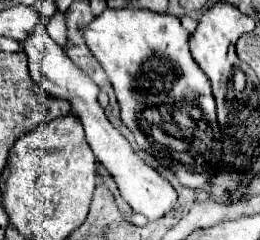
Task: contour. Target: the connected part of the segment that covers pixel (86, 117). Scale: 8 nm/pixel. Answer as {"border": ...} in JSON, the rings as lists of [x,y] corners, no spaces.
{"border":[[[42,21],[34,35],[26,39],[24,43],[24,53],[28,57],[28,67],[32,79],[50,95],[56,99],[66,99],[72,107],[72,113],[80,117],[88,145],[92,147],[96,159],[114,175],[116,185],[120,189],[122,199],[140,215],[144,215],[148,221],[156,221],[162,215],[166,215],[172,209],[172,201],[176,201],[176,191],[172,185],[158,175],[158,171],[150,165],[146,165],[130,147],[130,143],[112,127],[108,117],[104,115],[104,109],[98,105],[98,87],[94,81],[90,81],[62,51],[62,47],[48,35],[46,31],[46,21]]]}

